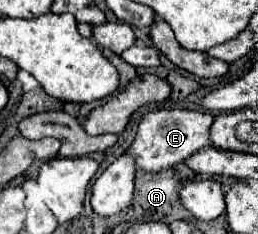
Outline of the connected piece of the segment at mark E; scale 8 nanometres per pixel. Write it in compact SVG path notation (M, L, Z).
M154 109L146 113L138 123L138 133L130 147L136 157L136 167L156 173L176 165L178 161L186 161L190 155L194 155L194 151L210 145L212 119L214 117L210 113L190 109Z

